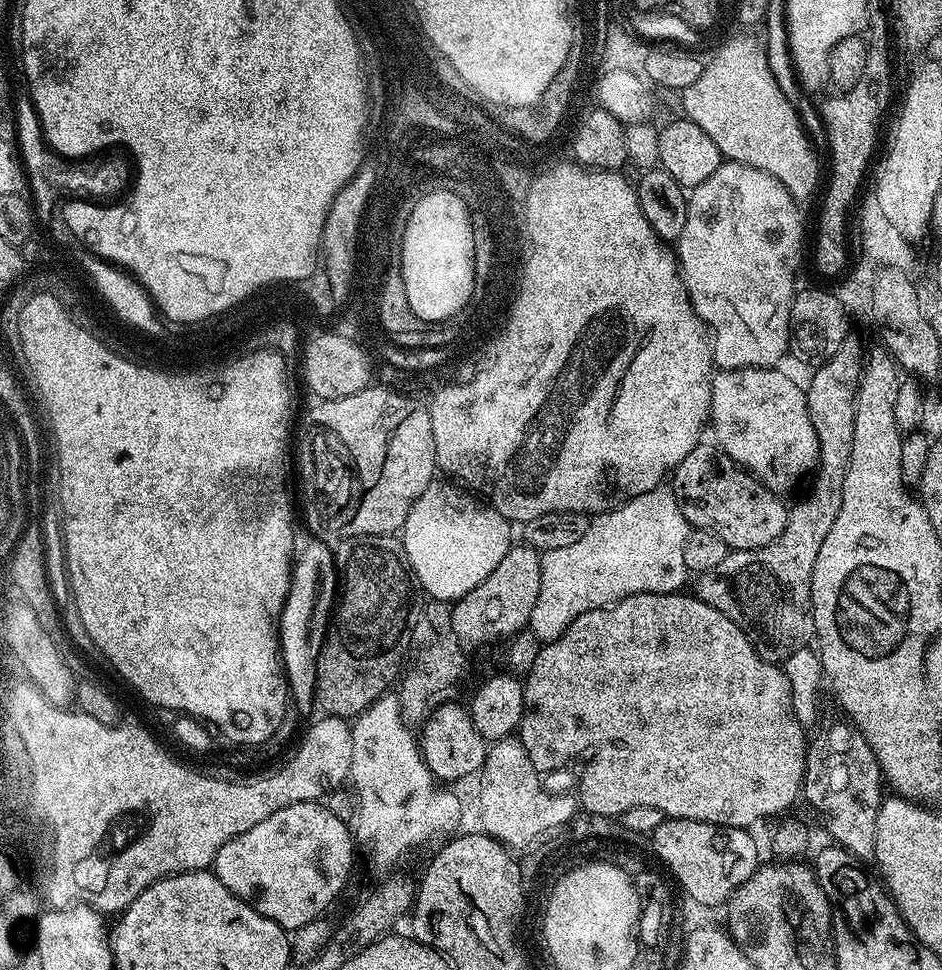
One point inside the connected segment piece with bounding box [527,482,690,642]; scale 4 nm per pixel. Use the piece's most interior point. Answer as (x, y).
(636, 547)

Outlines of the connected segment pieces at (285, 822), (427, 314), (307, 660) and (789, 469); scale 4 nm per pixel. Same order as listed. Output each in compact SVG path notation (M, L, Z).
M320 802L295 804L278 810L278 814L270 814L270 818L258 822L258 826L250 826L246 834L230 838L230 842L218 850L214 861L216 877L222 886L226 886L226 890L286 930L295 930L321 919L325 915L324 911L347 886L348 875L352 872L353 833L349 825L347 828L330 809L322 805Z
M434 190L426 203L420 204L416 225L410 230L410 242L403 245L400 273L410 278L410 310L414 310L420 320L448 319L470 302L475 284L475 246L468 207L457 192Z
M312 538L304 549L299 549L292 569L292 582L288 586L288 599L284 602L284 611L280 613L280 654L282 657L282 671L288 677L288 690L291 703L302 715L311 717L316 704L316 667L318 654L324 641L324 633L328 631L330 613L334 608L334 601L338 596L338 573L336 571L336 557L333 549L325 541Z
M775 367L770 368L729 368L727 370L720 370L715 373L712 378L712 409L710 413L710 430L712 432L715 443L718 445L721 452L724 452L732 459L735 464L740 465L741 468L752 473L756 479L760 480L772 492L777 494L785 494L792 487L795 486L799 480L807 481L809 477L816 471L816 465L820 463L820 451L818 450L818 434L814 434L814 422L810 422L810 414L808 413L808 397L805 389L800 388L787 376L784 372L776 372Z

